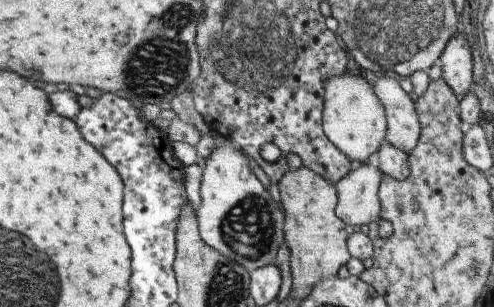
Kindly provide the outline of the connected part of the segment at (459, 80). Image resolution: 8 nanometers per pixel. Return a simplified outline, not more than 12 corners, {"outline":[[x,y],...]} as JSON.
{"outline":[[461,34],[445,44],[436,64],[457,98],[471,90],[469,44]]}

